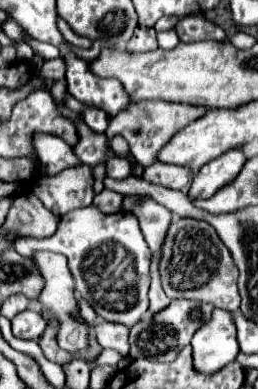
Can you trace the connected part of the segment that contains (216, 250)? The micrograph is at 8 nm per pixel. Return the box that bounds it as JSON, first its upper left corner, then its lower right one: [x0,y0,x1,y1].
[159,219,239,313]

